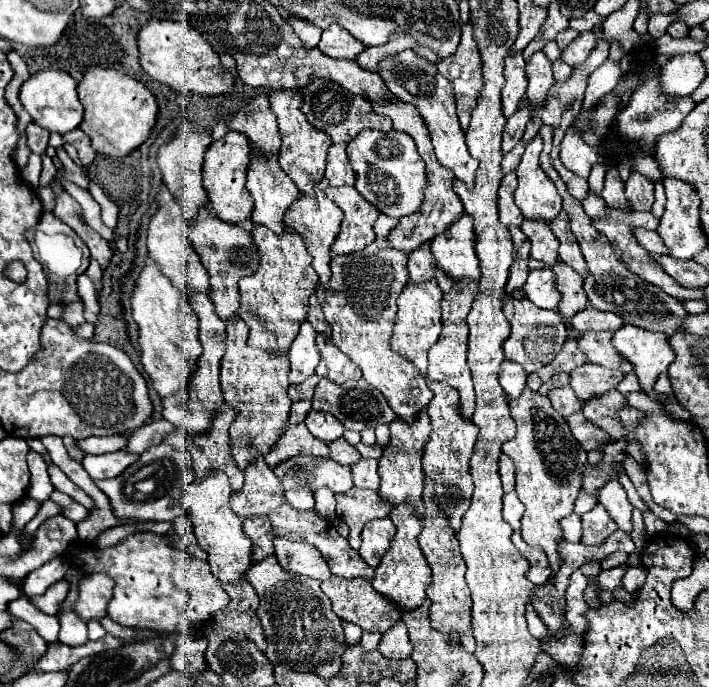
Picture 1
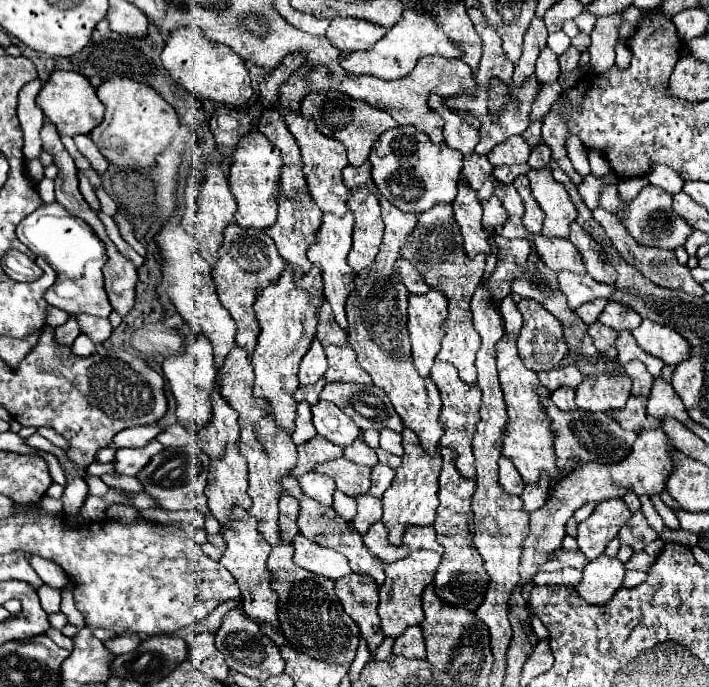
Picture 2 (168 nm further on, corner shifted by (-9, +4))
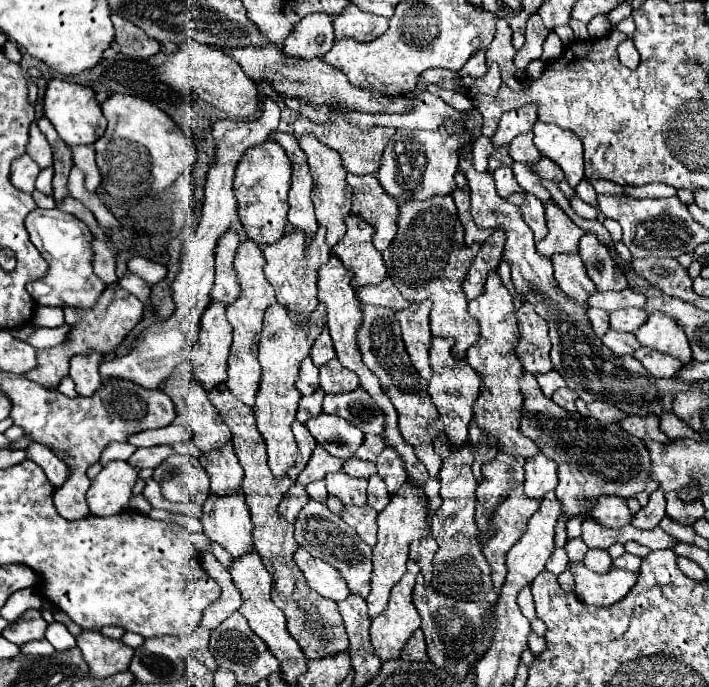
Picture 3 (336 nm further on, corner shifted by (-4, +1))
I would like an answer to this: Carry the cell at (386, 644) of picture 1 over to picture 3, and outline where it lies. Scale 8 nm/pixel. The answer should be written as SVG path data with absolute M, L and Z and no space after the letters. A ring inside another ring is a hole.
M416 630L408 640L406 646L402 648L402 658L410 660L410 662L426 662L426 642L424 642L424 634L422 630Z

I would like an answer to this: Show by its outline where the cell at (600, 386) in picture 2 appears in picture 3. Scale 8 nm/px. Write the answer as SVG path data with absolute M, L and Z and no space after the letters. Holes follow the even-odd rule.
M580 398L576 400L576 408L582 416L592 416L600 422L618 422L626 418L626 412L618 410L616 406L610 406L610 402L582 402Z

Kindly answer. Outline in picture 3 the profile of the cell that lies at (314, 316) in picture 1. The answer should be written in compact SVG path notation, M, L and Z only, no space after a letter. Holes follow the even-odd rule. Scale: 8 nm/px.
M324 326L322 334L316 338L314 346L312 346L312 352L310 352L310 358L322 366L326 364L326 360L332 360L336 358L336 352L334 352L334 346L332 346L332 340L330 340L330 334L328 334L328 328Z

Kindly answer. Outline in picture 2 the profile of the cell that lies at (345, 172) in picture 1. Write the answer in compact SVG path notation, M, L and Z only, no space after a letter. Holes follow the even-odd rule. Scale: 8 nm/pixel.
M365 163L363 167L349 167L347 165L343 169L343 183L349 185L349 188L365 188L376 194L379 203L381 203L383 221L385 221L385 235L383 235L381 251L373 263L373 269L363 271L363 275L357 275L355 291L347 299L349 343L357 353L359 365L371 375L373 383L389 395L397 415L403 421L403 425L419 437L421 447L429 455L437 455L437 445L439 445L439 439L443 435L443 425L439 421L441 397L439 397L439 389L435 387L435 383L429 377L419 377L419 373L413 367L409 333L407 333L407 289L393 275L395 261L399 259L399 251L401 251L403 243L407 241L409 229L415 225L417 215L395 209L383 197L371 179L371 165L369 163Z

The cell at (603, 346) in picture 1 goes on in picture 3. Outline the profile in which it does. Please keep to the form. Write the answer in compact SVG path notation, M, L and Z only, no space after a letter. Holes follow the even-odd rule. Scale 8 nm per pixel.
M640 348L632 356L642 362L642 366L650 374L654 374L654 378L672 378L682 368L682 362L678 362L678 358L672 358L670 354L662 354L652 348Z

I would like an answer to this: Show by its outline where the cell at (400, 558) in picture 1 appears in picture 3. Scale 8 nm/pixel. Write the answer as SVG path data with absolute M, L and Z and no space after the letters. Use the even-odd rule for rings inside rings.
M410 560L408 562L408 568L406 568L406 574L402 576L402 580L398 584L394 584L392 592L390 592L390 600L388 600L388 608L378 614L378 618L372 618L372 626L370 626L370 642L376 650L376 654L382 658L382 660L390 660L390 658L398 658L400 656L400 650L402 650L402 644L412 636L414 630L420 628L420 618L418 618L418 612L414 610L414 604L412 604L412 590L414 590L414 584L416 584L416 576L420 574L420 566L418 562Z

